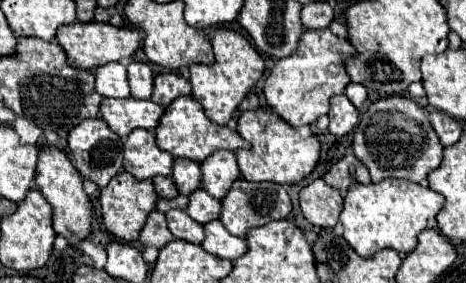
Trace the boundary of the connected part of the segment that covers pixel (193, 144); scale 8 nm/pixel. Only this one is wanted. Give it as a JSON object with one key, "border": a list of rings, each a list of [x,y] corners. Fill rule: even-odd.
{"border":[[[180,96],[178,100],[174,100],[172,104],[168,104],[164,116],[160,118],[156,130],[156,144],[170,152],[172,156],[180,156],[180,158],[190,158],[196,162],[202,162],[206,156],[210,156],[214,150],[238,150],[238,148],[250,148],[250,144],[236,132],[230,130],[228,126],[220,126],[214,124],[206,118],[202,106],[192,98],[192,96]]]}

